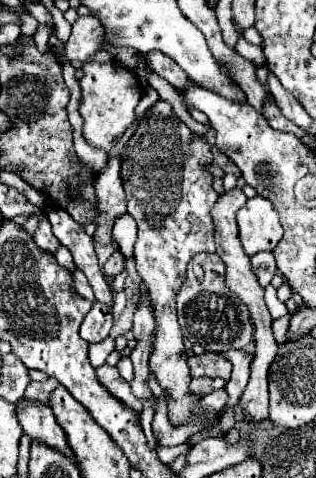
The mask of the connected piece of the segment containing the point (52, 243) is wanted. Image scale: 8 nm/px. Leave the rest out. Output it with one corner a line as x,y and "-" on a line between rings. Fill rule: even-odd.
42,220
42,222
40,222
40,228
34,232
34,240
36,240
36,244
38,244
42,250
46,250
46,252
50,252
50,254
54,254
54,252
58,250
58,246
60,246
60,240
52,234
48,220

